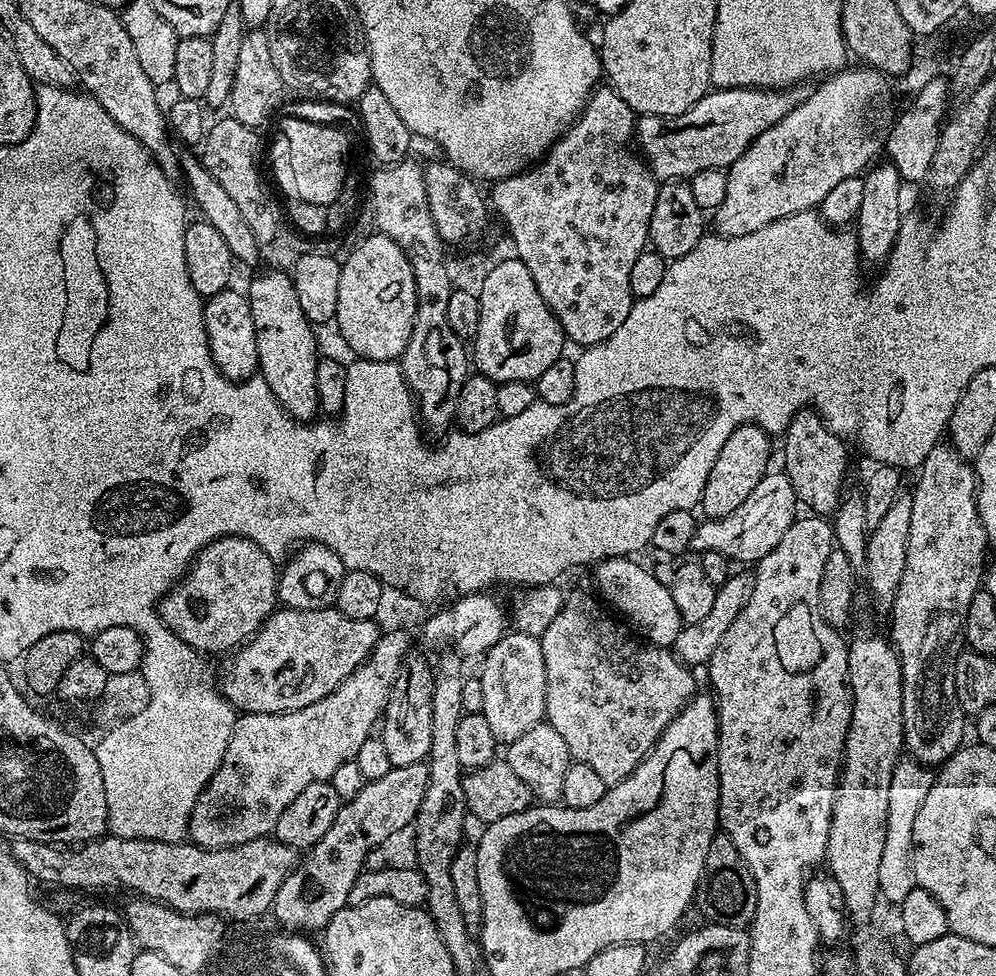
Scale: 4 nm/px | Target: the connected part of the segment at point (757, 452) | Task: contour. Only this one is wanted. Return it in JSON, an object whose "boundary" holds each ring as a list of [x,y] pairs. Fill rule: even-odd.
{"boundary":[[[743,424],[726,438],[722,450],[718,450],[718,458],[714,466],[710,466],[710,478],[706,478],[706,486],[702,490],[702,498],[699,507],[704,508],[704,516],[709,520],[726,518],[726,514],[734,514],[750,493],[754,486],[762,482],[762,478],[768,475],[772,460],[772,444],[769,433],[764,432],[756,424]]]}

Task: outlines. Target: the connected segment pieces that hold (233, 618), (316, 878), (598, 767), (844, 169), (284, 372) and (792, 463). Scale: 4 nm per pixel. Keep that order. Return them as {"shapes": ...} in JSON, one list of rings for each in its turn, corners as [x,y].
{"shapes":[[[[223,536],[197,555],[188,571],[158,602],[160,621],[201,654],[231,653],[251,640],[276,611],[278,564],[244,536]]],[[[421,762],[411,764],[405,768],[391,768],[382,778],[365,783],[362,794],[353,800],[345,800],[338,810],[338,818],[334,818],[334,826],[322,834],[322,838],[312,848],[307,849],[308,856],[299,861],[290,875],[284,879],[282,886],[278,886],[278,894],[274,898],[270,912],[276,915],[276,920],[281,924],[280,928],[291,930],[296,934],[319,933],[328,925],[330,918],[338,914],[338,910],[349,905],[350,889],[354,882],[365,871],[364,859],[370,850],[380,845],[387,845],[391,836],[396,836],[404,827],[411,825],[416,819],[418,810],[422,806],[422,798],[426,794],[428,785],[428,765]]],[[[569,591],[562,610],[558,610],[558,618],[538,638],[546,662],[544,715],[546,722],[565,740],[573,761],[591,766],[602,782],[611,786],[626,779],[648,757],[648,751],[656,745],[666,726],[692,701],[698,688],[692,677],[693,669],[681,662],[675,651],[647,643],[635,635],[627,636],[604,613],[605,605],[593,596]]],[[[856,66],[860,68],[841,67],[831,74],[825,75],[813,92],[805,95],[804,101],[782,122],[770,126],[750,145],[733,164],[727,168],[726,199],[714,213],[717,236],[741,236],[754,234],[754,230],[762,230],[770,222],[778,222],[790,214],[811,212],[819,209],[822,198],[830,194],[838,182],[845,178],[859,176],[877,159],[876,156],[885,151],[888,135],[892,129],[892,121],[896,119],[897,109],[892,109],[892,96],[888,93],[889,77],[876,68]]],[[[287,271],[264,272],[256,276],[246,287],[250,302],[250,318],[254,318],[254,334],[258,342],[258,375],[270,386],[276,401],[295,420],[305,422],[317,415],[320,407],[318,388],[315,386],[315,370],[318,361],[314,325],[302,314],[298,294],[294,294],[294,282]]],[[[809,407],[794,414],[788,431],[783,433],[782,440],[784,440],[782,471],[790,478],[790,486],[797,501],[803,507],[805,504],[808,507],[805,509],[809,513],[825,518],[831,517],[845,491],[844,479],[848,476],[849,445],[826,427],[819,412]]]]}

